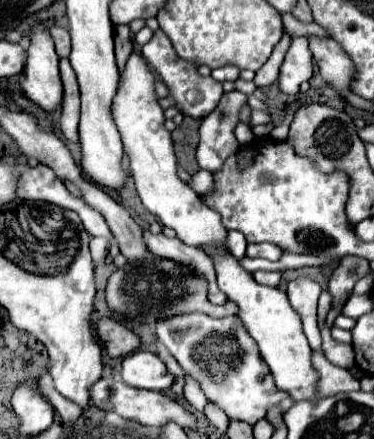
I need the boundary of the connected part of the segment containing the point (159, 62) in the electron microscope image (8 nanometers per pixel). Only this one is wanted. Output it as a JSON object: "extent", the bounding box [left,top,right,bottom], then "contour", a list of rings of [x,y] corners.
{"extent":[142,30,224,118],"contour":[[[156,30],[154,36],[152,36],[152,40],[142,46],[142,56],[160,74],[160,78],[164,80],[164,84],[170,90],[170,96],[176,100],[176,108],[182,114],[192,116],[192,118],[204,118],[204,116],[208,116],[218,106],[218,102],[220,102],[220,98],[224,94],[222,84],[216,82],[212,76],[206,76],[206,78],[200,76],[198,74],[198,66],[194,62],[178,58],[176,50],[172,48],[168,36],[162,30]]]}

